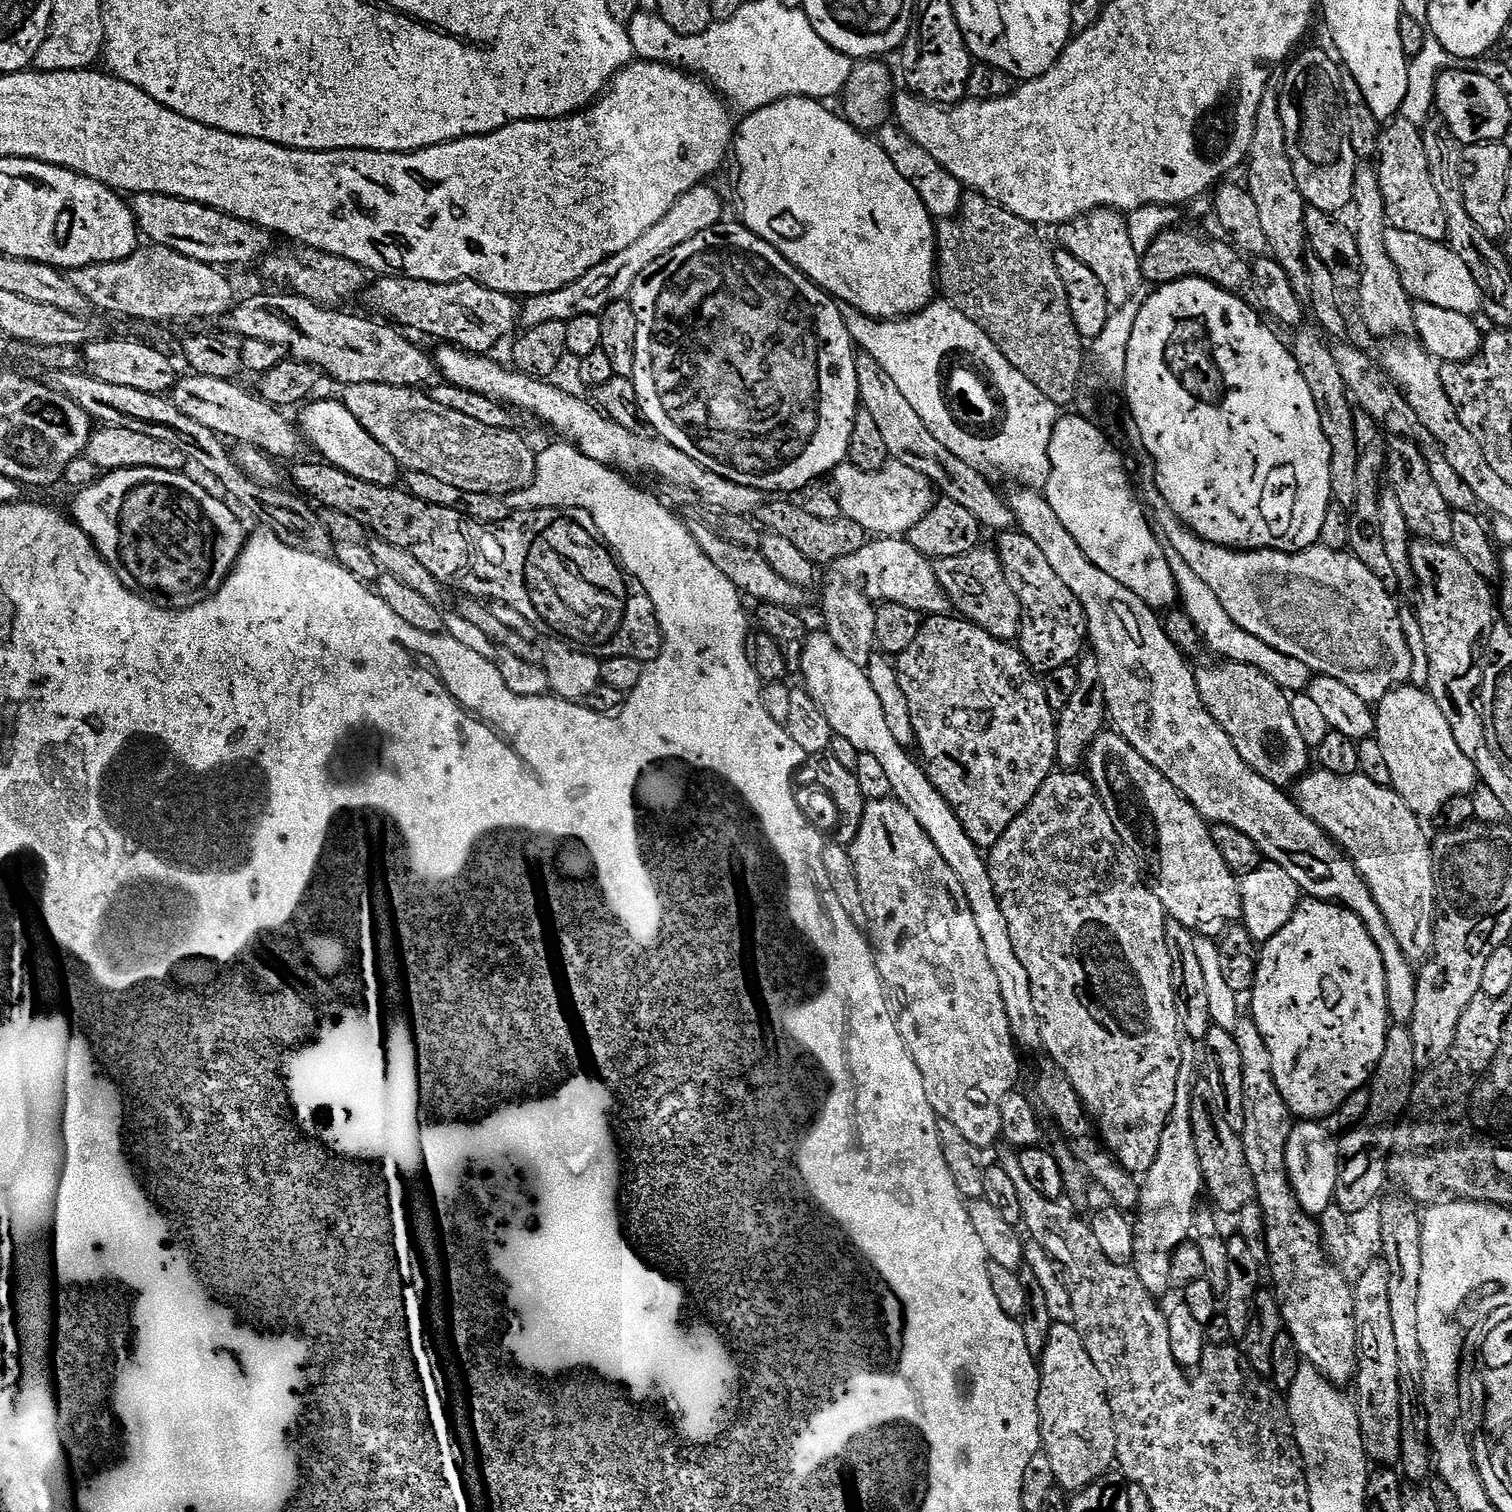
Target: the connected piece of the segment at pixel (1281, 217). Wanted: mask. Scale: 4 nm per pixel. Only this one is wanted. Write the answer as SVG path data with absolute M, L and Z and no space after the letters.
M1272 86L1264 91L1264 97L1258 106L1258 118L1254 122L1254 138L1246 161L1247 168L1246 187L1258 205L1258 219L1262 222L1262 230L1266 233L1271 259L1277 260L1282 270L1286 270L1290 284L1301 298L1311 297L1312 287L1307 261L1310 247L1304 225L1306 205L1298 190L1298 178L1294 178L1294 166L1290 162L1290 154L1286 146L1280 94Z

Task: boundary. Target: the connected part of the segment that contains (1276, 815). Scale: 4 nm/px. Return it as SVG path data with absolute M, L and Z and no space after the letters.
M1022 487L1015 491L1007 493L1006 499L1016 516L1019 531L1034 538L1038 550L1046 554L1046 562L1054 566L1054 574L1070 586L1082 606L1088 623L1086 640L1091 655L1098 662L1111 727L1138 750L1150 766L1162 770L1205 820L1242 830L1242 834L1258 846L1265 861L1282 866L1282 870L1298 882L1305 897L1331 900L1358 914L1370 938L1374 938L1378 954L1382 954L1388 1015L1396 1022L1411 1021L1417 977L1413 961L1402 954L1394 934L1390 934L1390 926L1386 926L1386 918L1382 918L1374 894L1370 894L1352 859L1296 805L1285 789L1266 782L1266 778L1242 762L1242 754L1238 754L1226 730L1222 730L1206 710L1198 694L1193 665L1184 661L1185 653L1168 636L1167 627L1156 617L1159 616L1157 609L1146 606L1134 590L1126 590L1122 582L1098 570L1098 566L1082 554L1082 546L1078 546L1070 530L1062 526L1043 491Z

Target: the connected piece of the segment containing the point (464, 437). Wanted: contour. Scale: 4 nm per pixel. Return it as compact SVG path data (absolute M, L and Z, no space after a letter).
M350 384L343 389L342 399L346 410L366 426L366 434L370 434L400 463L401 469L408 472L434 474L441 482L450 486L458 486L458 490L490 494L506 498L511 492L520 492L532 485L536 476L536 452L512 428L491 428L482 426L482 422L474 422L474 418L466 418L466 414L458 414L458 410L446 410L446 406L438 406L434 398L420 388L403 388L402 386L386 386L385 384Z

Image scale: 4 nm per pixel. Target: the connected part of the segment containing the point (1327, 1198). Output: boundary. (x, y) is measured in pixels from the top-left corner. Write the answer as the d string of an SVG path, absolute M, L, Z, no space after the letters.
M1300 1120L1289 1127L1284 1143L1288 1181L1296 1201L1308 1216L1318 1218L1334 1202L1339 1168L1339 1145L1327 1127L1316 1120Z

